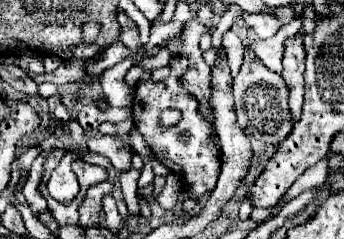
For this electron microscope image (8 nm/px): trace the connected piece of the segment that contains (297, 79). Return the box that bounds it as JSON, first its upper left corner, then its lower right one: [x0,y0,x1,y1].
[283,36,305,126]

